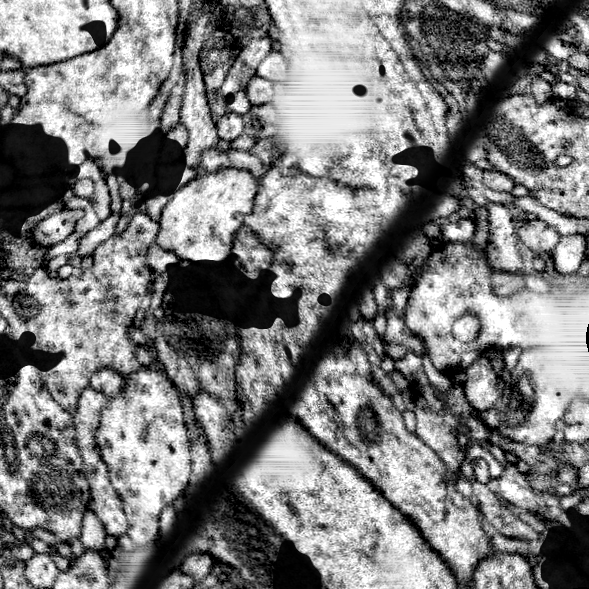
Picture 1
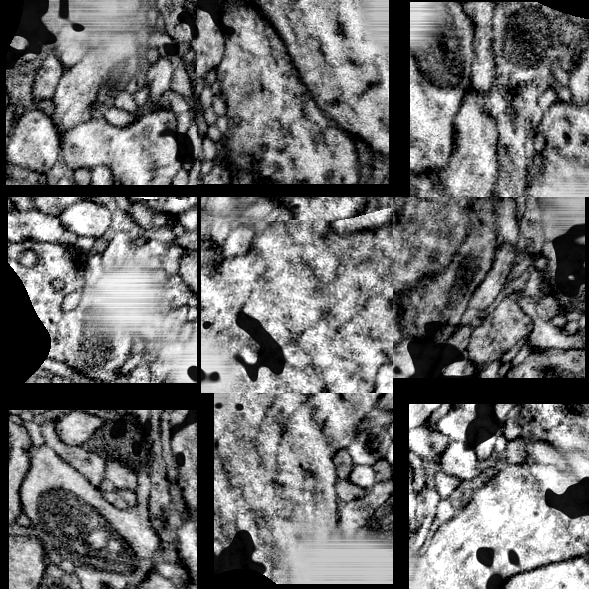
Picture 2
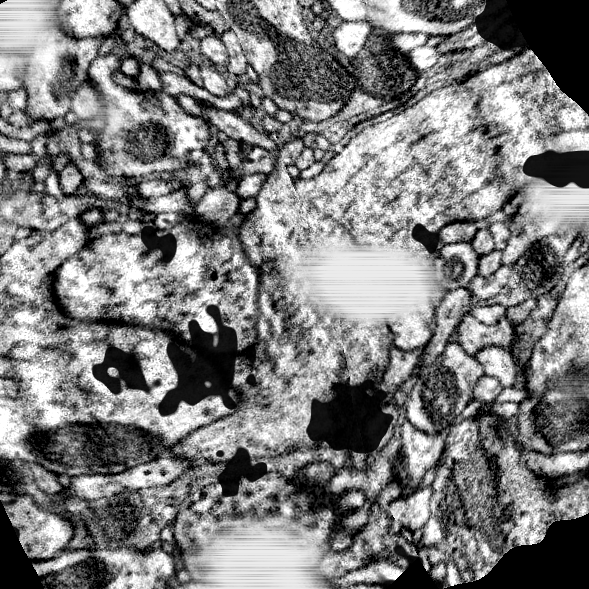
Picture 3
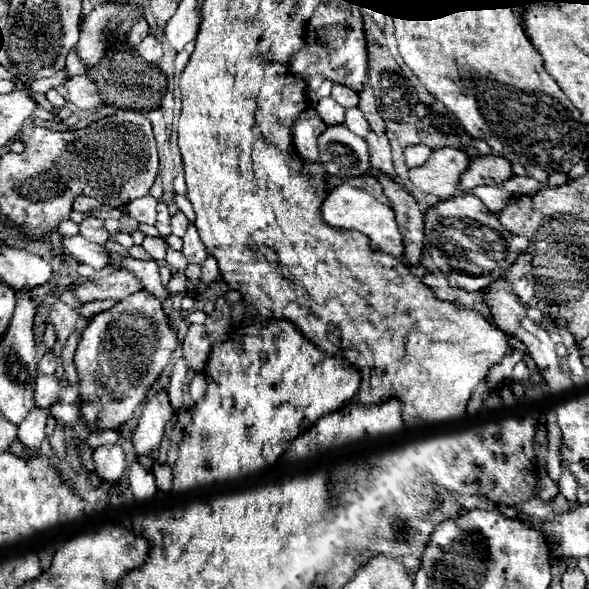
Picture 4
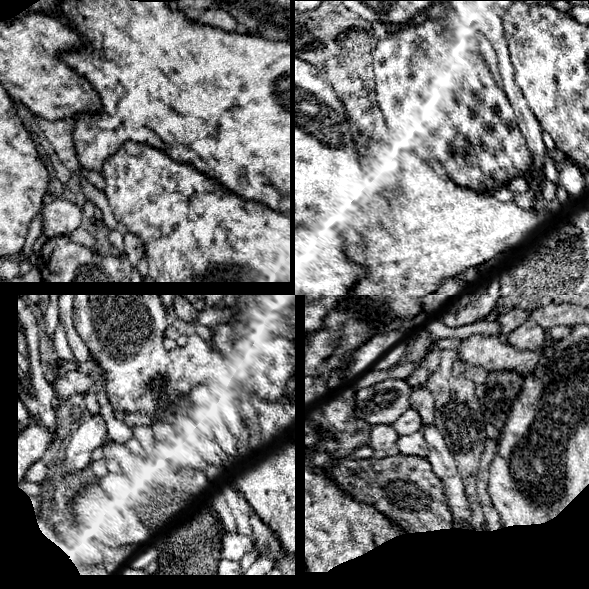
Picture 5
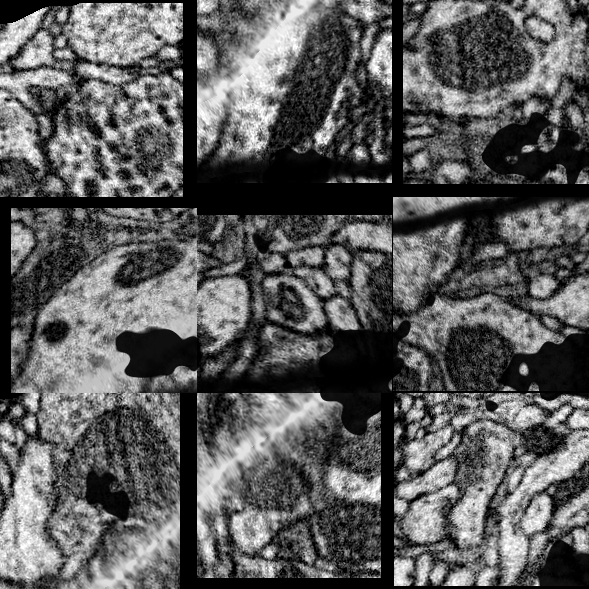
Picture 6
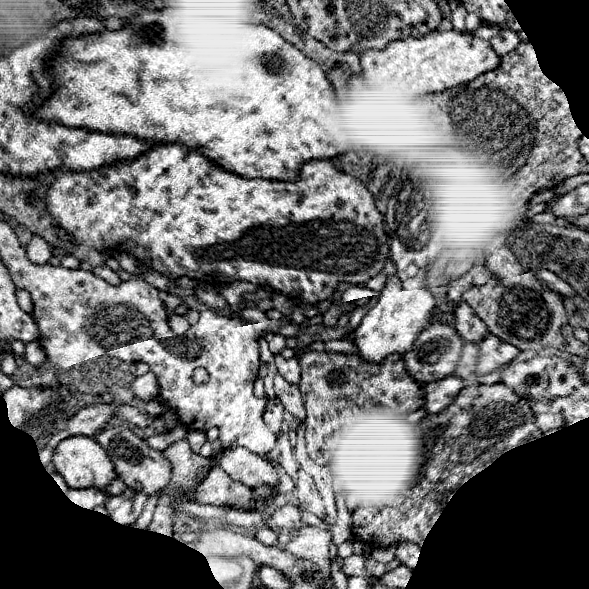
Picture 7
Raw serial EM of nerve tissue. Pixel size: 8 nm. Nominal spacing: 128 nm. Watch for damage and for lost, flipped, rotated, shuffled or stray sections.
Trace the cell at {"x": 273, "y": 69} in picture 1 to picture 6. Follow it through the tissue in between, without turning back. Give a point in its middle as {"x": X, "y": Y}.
{"x": 336, "y": 260}

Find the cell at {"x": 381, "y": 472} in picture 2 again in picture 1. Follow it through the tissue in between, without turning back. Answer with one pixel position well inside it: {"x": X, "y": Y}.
{"x": 239, "y": 104}

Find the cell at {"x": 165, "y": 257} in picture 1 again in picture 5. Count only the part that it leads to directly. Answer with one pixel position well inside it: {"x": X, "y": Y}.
{"x": 421, "y": 400}

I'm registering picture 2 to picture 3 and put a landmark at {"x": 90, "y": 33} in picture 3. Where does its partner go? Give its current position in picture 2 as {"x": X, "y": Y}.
{"x": 47, "y": 151}

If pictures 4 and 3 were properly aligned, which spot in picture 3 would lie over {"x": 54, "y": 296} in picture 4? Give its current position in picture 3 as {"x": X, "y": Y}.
{"x": 150, "y": 45}

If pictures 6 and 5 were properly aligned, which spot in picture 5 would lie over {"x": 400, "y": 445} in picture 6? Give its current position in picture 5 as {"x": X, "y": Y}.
{"x": 169, "y": 437}

